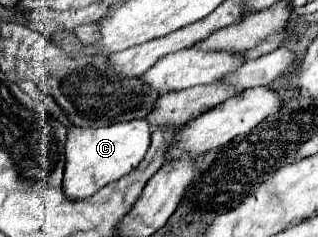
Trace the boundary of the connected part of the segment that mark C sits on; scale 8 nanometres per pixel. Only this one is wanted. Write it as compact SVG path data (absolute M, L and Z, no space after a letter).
M146 119L114 123L106 127L70 127L66 139L66 169L62 191L70 201L88 199L104 185L118 181L140 165L150 147L150 125Z

